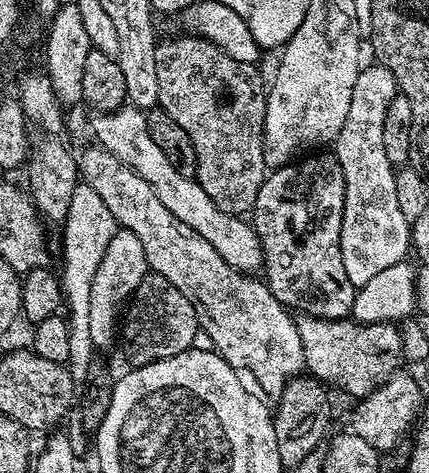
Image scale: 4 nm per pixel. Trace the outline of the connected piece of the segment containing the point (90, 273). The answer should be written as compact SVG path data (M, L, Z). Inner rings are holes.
M84 183L78 184L75 195L71 199L69 214L65 217L63 230L65 230L65 262L59 268L59 276L63 286L63 295L67 300L67 313L71 318L69 330L71 331L71 351L76 360L88 362L89 356L95 353L91 339L91 322L87 315L91 315L91 279L95 279L95 267L99 267L99 259L103 259L106 238L97 237L97 229L101 229L113 221L111 211L91 191L91 187Z

